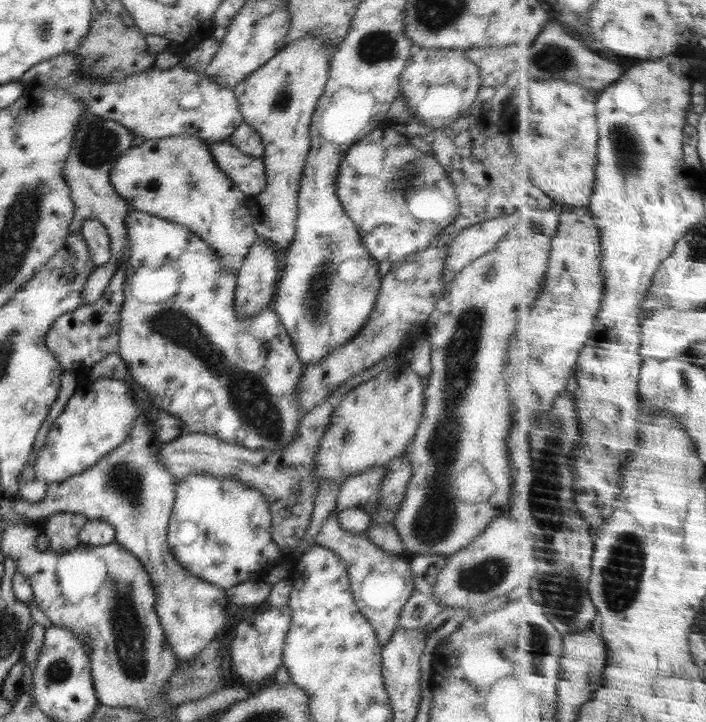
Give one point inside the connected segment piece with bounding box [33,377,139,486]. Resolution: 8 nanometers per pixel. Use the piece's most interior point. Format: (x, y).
(92, 424)

